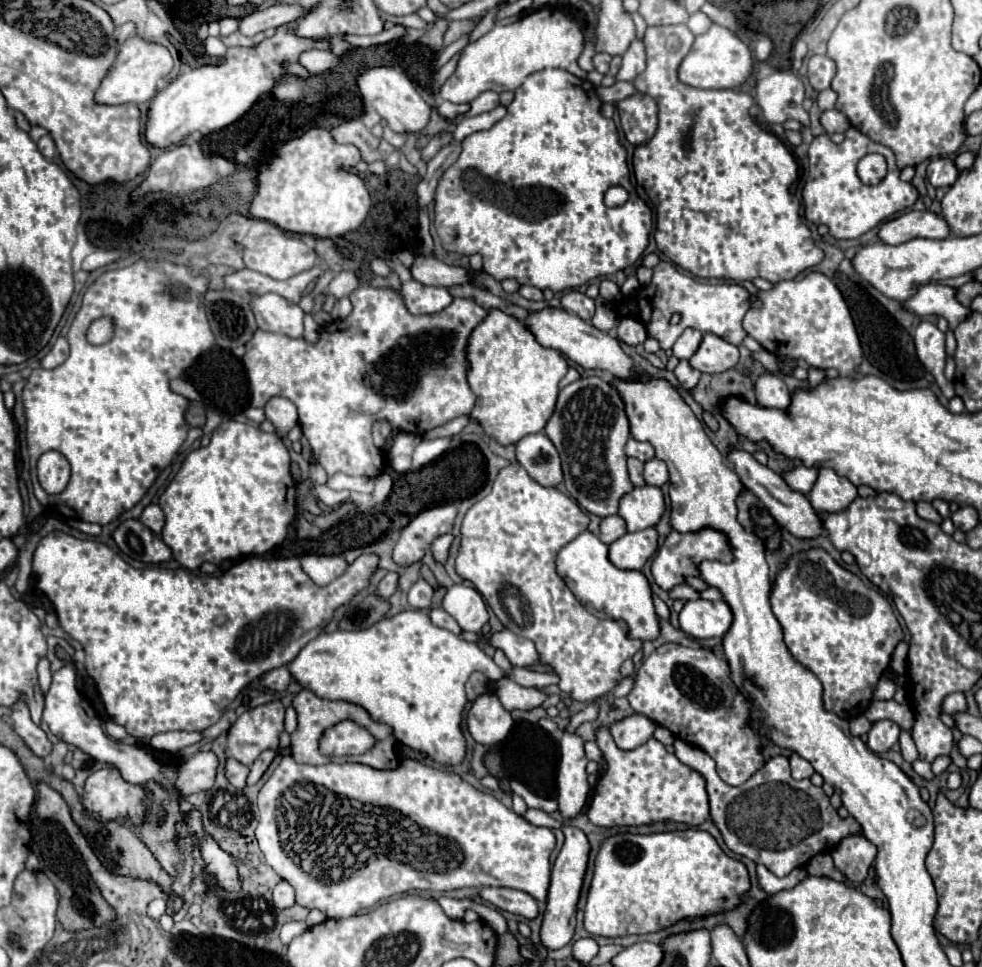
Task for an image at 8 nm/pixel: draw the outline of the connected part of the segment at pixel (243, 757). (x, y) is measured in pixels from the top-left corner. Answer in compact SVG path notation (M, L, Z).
M271 701L245 711L227 731L229 757L243 765L253 765L265 749L277 749L279 735L283 733L283 717L285 707L281 701Z

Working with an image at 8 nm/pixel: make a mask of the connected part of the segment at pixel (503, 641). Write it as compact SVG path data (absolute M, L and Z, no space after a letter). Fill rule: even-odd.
M507 629L501 631L501 633L495 633L491 637L491 645L503 649L507 659L511 661L511 665L517 665L517 667L537 667L537 665L541 665L541 657L539 657L535 645L529 639L523 639L523 637L515 635Z

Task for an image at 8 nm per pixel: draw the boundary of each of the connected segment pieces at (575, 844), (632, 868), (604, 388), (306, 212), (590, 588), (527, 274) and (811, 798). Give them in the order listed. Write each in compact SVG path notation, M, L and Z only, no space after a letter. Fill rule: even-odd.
M528 809L524 818L537 826L549 828L563 829L565 833L565 843L553 863L553 871L551 871L551 887L549 887L549 897L547 897L547 909L543 913L543 927L541 927L541 941L545 949L559 949L563 945L567 945L573 937L573 929L575 929L575 915L577 915L577 903L581 897L581 889L583 889L583 881L585 881L585 873L587 873L587 865L589 865L589 851L591 851L591 843L587 839L587 835L571 825L562 824L553 819L549 814L539 809Z
M699 829L675 831L675 833L653 833L653 835L633 835L621 833L609 837L597 859L595 875L591 881L587 907L585 907L585 929L591 935L617 937L617 935L643 935L657 933L671 927L683 919L703 919L715 913L725 913L741 905L743 895L749 893L751 879L747 867L723 853L713 835Z
M585 377L567 385L559 391L555 411L545 425L545 435L561 455L563 483L569 495L589 513L599 517L615 515L621 497L633 489L625 455L629 421L617 389L601 377Z
M313 127L299 139L289 139L283 145L275 145L263 159L257 171L257 195L249 207L253 219L269 221L285 233L313 235L313 237L341 237L347 231L355 231L365 221L371 209L371 195L365 181L355 173L353 165L359 163L359 149L355 145L341 145L327 129Z
M583 531L559 551L557 571L589 613L597 615L599 619L625 621L629 637L633 639L655 641L661 635L649 579L641 571L623 571L615 567L607 557L607 545L601 543L591 531Z
M549 69L549 71L533 73L533 75L529 75L529 79L525 79L525 83L515 91L515 99L507 107L507 115L499 123L495 123L489 131L473 133L463 141L463 151L461 151L459 159L443 173L443 177L439 179L439 187L435 191L435 229L447 251L455 251L461 255L481 253L483 261L485 261L485 271L491 277L495 277L497 281L513 277L521 285L533 285L539 289L551 289L551 291L559 293L565 289L577 289L577 287L589 283L591 279L613 275L621 269L631 267L649 245L649 233L653 229L653 213L647 207L647 203L635 193L635 189L629 181L625 147L619 143L615 123L601 115L601 101L597 97L595 87L587 79L577 79L575 75L569 75L567 71ZM615 185L623 187L629 193L629 199L621 207L607 207L603 203L603 195L609 187L615 187Z
M675 739L673 749L679 761L705 777L711 819L721 831L725 845L733 853L765 865L777 877L785 877L793 869L805 867L813 855L831 851L847 835L861 835L861 825L853 817L839 817L821 787L815 787L809 779L797 781L791 777L789 761L783 755L769 759L763 769L743 785L729 787L717 775L715 761L705 751L681 739Z

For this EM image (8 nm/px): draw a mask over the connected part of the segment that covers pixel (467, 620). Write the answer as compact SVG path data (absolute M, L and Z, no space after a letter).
M453 585L447 589L443 599L443 609L459 623L463 631L479 633L489 621L489 609L475 587Z

